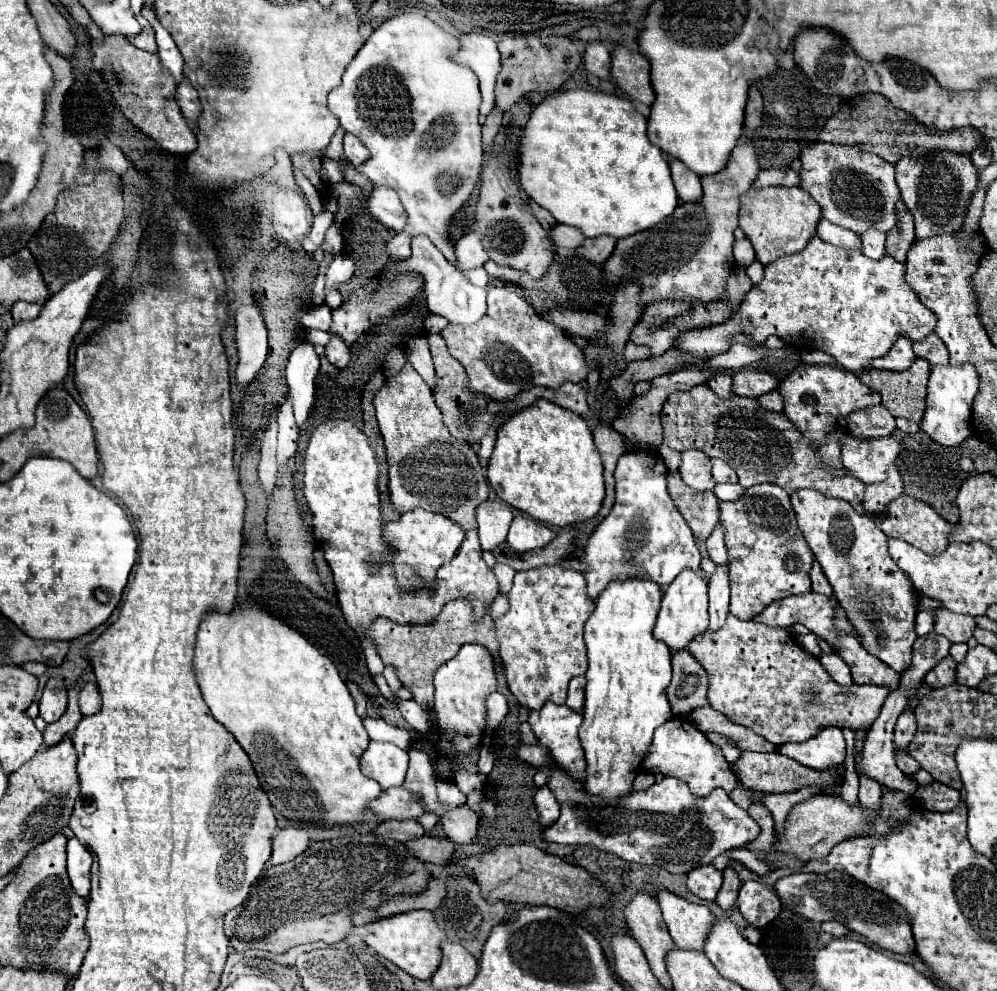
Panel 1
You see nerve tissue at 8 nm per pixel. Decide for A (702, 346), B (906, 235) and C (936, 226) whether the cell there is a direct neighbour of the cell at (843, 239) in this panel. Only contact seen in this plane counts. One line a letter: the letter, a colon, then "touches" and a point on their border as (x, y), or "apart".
A: touches (836, 245)
B: apart
C: apart

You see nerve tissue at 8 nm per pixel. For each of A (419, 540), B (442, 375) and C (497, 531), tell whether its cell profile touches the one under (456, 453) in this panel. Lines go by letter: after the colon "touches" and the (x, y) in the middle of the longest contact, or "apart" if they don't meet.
A: touches (435, 513)
B: touches (444, 423)
C: touches (476, 509)

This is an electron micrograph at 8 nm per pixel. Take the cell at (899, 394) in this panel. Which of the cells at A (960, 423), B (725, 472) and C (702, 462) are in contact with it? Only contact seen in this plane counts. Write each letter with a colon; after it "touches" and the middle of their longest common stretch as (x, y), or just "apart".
A: touches (926, 394)
B: apart
C: apart

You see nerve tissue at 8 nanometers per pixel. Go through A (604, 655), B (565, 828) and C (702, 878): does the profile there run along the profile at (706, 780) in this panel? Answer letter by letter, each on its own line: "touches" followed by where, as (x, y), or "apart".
A: touches (651, 741)
B: touches (692, 791)
C: apart

